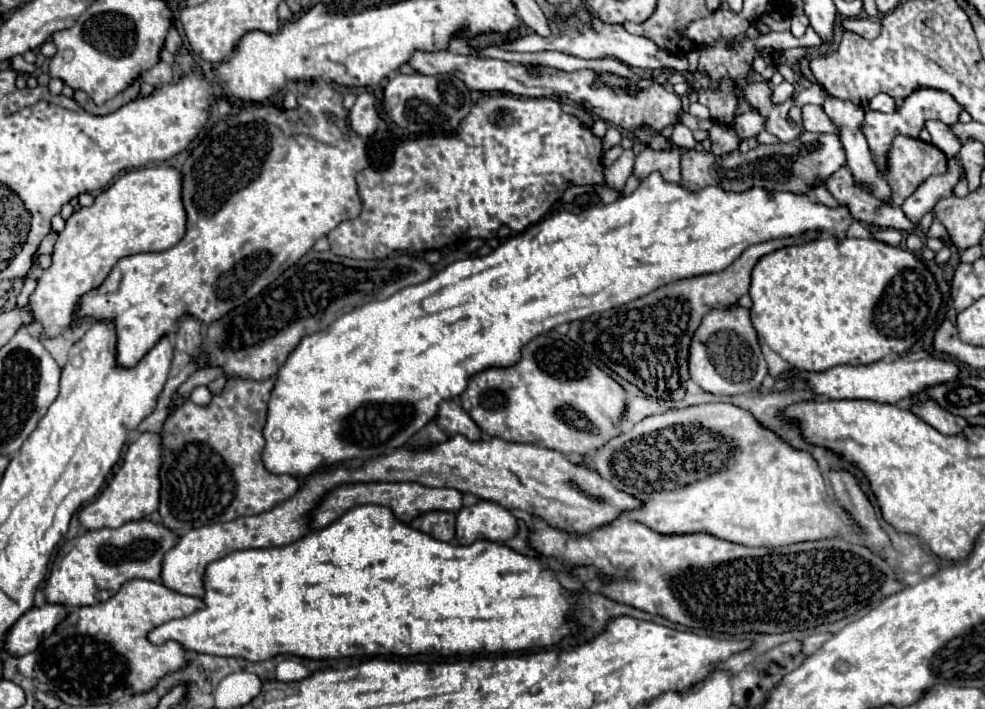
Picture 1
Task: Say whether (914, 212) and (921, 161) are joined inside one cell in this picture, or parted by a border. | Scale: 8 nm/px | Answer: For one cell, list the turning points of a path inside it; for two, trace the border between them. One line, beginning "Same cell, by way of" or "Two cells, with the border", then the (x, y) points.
Two cells, with the border (901, 208), (904, 200), (909, 198), (927, 179), (947, 172), (949, 159)

